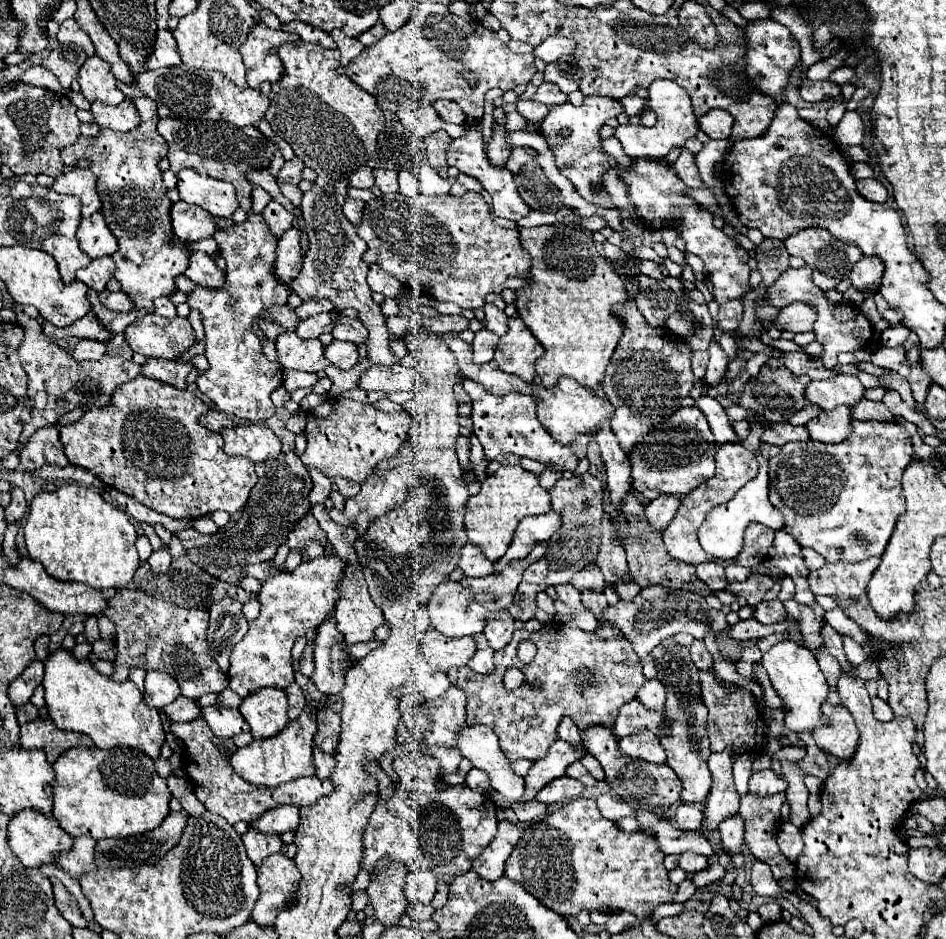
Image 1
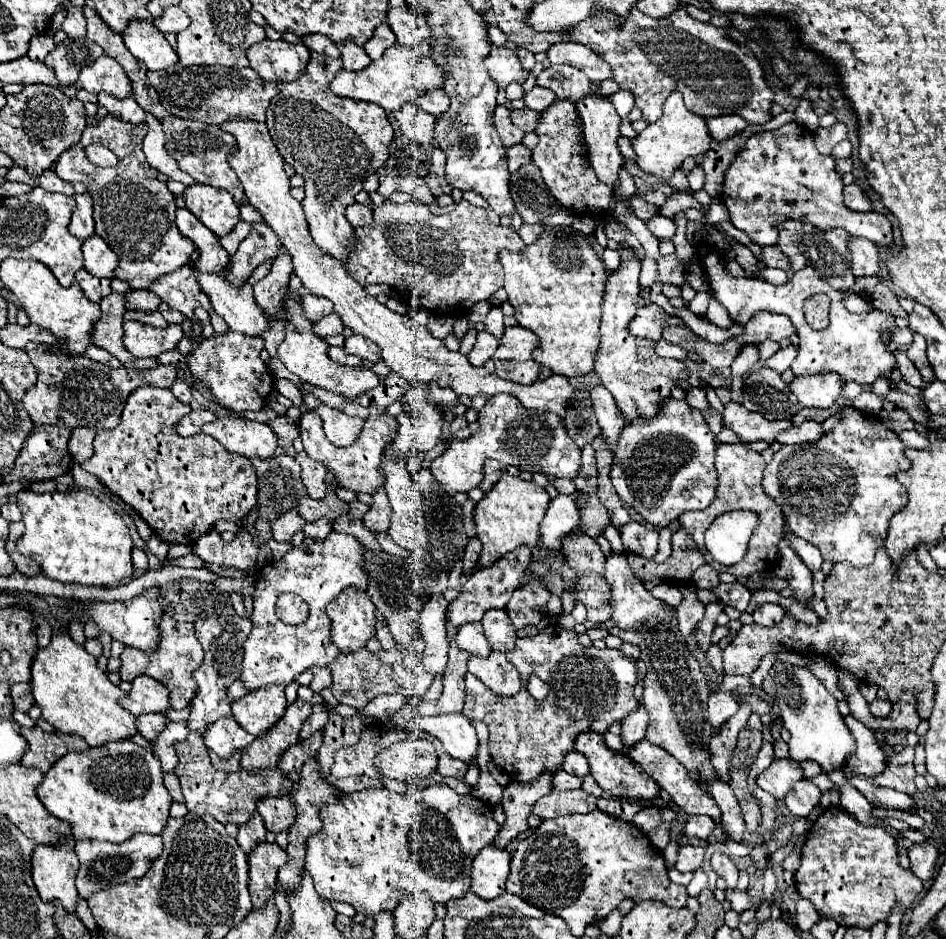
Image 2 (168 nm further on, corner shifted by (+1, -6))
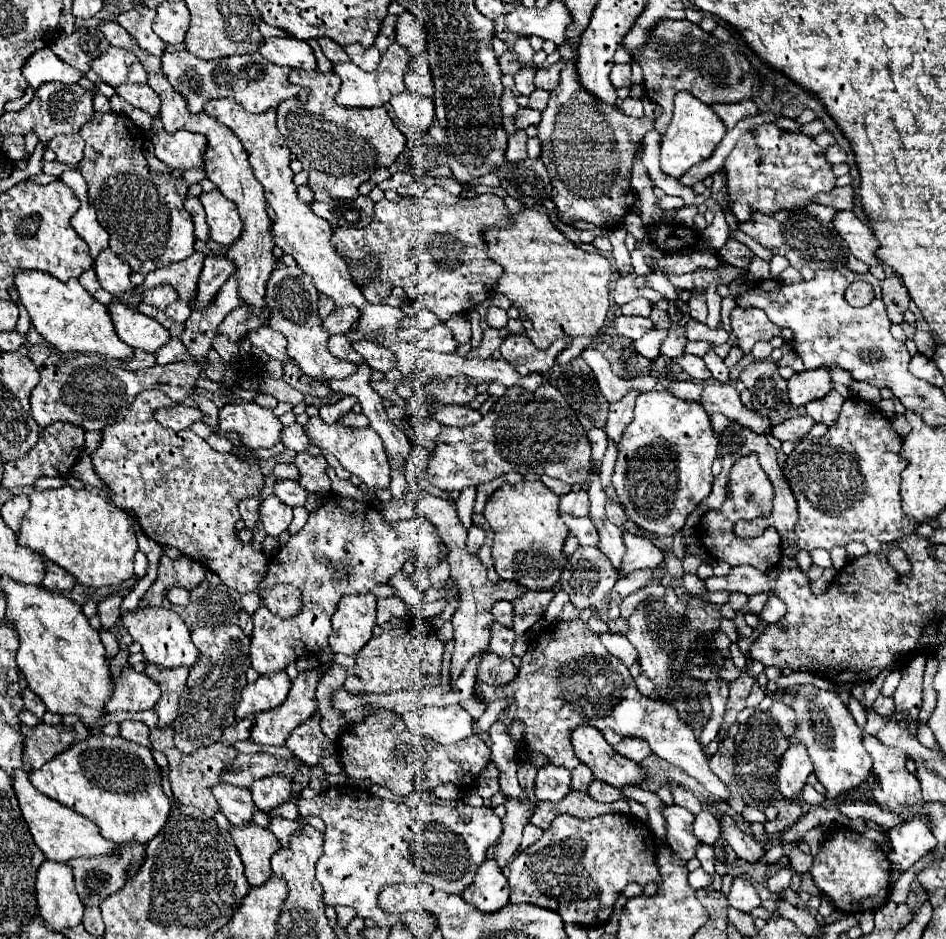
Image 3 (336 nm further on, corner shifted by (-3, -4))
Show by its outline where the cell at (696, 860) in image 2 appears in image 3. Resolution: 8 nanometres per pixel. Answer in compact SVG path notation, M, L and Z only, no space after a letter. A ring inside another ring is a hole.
M666 806L664 810L666 818L666 830L668 830L668 846L684 860L692 860L696 856L698 838L692 834L692 822L694 814L684 810L682 806Z

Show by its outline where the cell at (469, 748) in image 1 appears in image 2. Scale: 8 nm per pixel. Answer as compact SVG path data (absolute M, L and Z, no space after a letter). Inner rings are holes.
M440 714L440 716L418 716L406 722L406 728L412 732L428 732L438 738L444 750L466 764L478 752L478 736L474 726L464 714Z

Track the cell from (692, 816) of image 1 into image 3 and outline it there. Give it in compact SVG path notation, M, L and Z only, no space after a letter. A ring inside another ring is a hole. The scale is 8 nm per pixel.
M700 812L694 820L694 836L704 844L716 844L720 838L720 822L712 812Z

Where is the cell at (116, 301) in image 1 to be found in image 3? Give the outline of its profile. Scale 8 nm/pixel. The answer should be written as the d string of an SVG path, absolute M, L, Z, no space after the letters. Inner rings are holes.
M166 284L156 286L154 290L146 290L142 294L142 302L150 304L150 306L156 306L158 310L164 310L166 306L174 304L176 300L178 300L178 294L170 286L166 286Z

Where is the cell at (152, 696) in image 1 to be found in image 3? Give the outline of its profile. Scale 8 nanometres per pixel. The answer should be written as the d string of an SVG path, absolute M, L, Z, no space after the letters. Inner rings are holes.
M130 666L124 668L122 676L114 680L114 696L108 700L106 710L108 712L140 712L140 710L150 710L156 706L160 698L158 684L148 678L146 674L134 672Z

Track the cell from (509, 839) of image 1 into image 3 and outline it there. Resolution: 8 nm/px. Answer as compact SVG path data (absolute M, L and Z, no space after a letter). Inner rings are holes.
M484 860L462 898L482 912L496 912L508 904L508 880L494 860Z

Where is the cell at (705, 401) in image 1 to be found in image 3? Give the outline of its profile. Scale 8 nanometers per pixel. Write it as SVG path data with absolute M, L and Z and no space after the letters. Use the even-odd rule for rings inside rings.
M678 382L678 384L672 384L668 388L674 396L682 398L682 400L700 400L702 398L702 384L700 382Z

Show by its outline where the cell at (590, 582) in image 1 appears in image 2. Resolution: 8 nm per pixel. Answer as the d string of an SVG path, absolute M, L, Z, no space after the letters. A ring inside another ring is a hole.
M574 528L572 532L564 534L560 550L576 572L604 572L604 552L596 544L596 540L586 534L584 528Z

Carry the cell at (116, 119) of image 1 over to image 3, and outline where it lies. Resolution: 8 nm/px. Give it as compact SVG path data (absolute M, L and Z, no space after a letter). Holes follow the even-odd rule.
M122 84L116 88L116 94L130 102L134 108L148 112L150 116L158 114L160 98L148 84Z

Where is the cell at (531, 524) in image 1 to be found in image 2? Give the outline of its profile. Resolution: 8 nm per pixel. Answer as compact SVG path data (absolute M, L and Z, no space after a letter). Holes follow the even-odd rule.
M558 494L550 502L550 506L546 510L546 516L540 524L540 532L542 532L540 546L560 548L562 534L570 532L570 528L574 528L578 522L580 522L580 512L578 512L578 506L576 506L574 498Z

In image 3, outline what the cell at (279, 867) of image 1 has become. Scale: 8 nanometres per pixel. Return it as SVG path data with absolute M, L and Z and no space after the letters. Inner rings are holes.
M250 824L246 828L232 828L230 834L242 856L250 886L262 886L264 882L268 882L272 876L270 858L280 850L276 836L256 824Z

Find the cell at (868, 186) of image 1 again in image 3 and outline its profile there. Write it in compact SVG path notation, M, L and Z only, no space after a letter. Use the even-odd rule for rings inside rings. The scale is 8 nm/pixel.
M852 186L834 188L828 194L818 194L814 198L814 202L824 204L824 206L832 206L836 210L854 210L854 188Z

